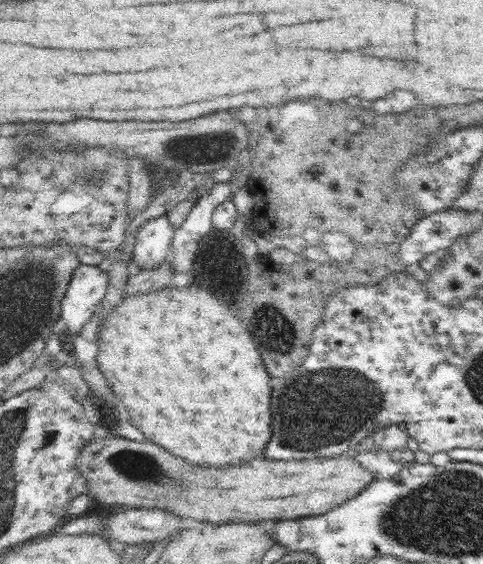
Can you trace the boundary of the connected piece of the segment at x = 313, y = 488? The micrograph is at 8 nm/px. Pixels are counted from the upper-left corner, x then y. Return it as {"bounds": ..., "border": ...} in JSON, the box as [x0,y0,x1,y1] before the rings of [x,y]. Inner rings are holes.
{"bounds":[78,433,373,524],"border":[[[114,433],[111,438],[92,437],[78,455],[78,470],[88,479],[87,495],[91,503],[102,505],[129,505],[133,508],[158,508],[198,522],[226,523],[250,521],[270,524],[274,521],[294,520],[318,516],[354,499],[373,480],[372,472],[362,468],[350,456],[335,458],[312,458],[309,460],[252,459],[246,467],[194,467],[180,457],[164,451],[152,441],[140,442],[123,438]]]}

